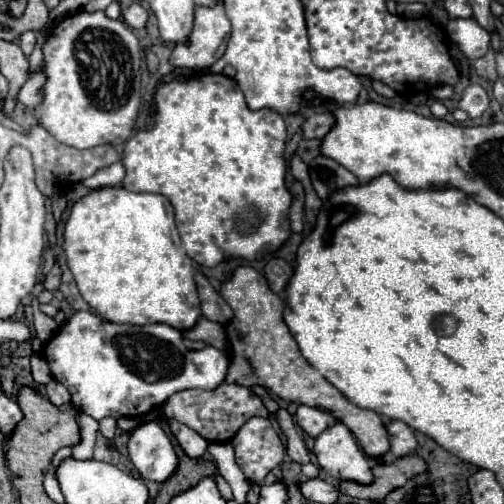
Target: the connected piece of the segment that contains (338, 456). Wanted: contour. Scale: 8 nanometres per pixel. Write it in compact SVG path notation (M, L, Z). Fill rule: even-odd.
M334 424L316 438L314 456L318 464L338 480L370 484L370 460L344 424Z

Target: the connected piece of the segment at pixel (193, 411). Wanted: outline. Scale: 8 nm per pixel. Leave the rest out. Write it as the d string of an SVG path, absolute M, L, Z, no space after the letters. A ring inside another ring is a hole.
M220 384L216 390L184 390L172 394L166 404L162 406L162 414L166 418L178 420L198 434L206 438L208 442L228 442L234 438L234 434L254 416L268 416L268 410L264 408L262 400L246 386L238 384Z

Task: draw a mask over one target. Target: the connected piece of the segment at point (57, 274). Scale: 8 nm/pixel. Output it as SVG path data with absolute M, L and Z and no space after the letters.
M54 264L54 268L48 272L48 276L44 280L44 288L50 290L50 292L54 292L54 290L58 290L60 282L62 282L62 270L60 270L60 266Z

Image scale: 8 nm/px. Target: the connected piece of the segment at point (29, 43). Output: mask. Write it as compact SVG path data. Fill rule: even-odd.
M32 30L24 32L22 38L20 38L20 48L22 48L22 52L24 52L26 56L30 56L34 44L36 44L36 32L32 32Z

